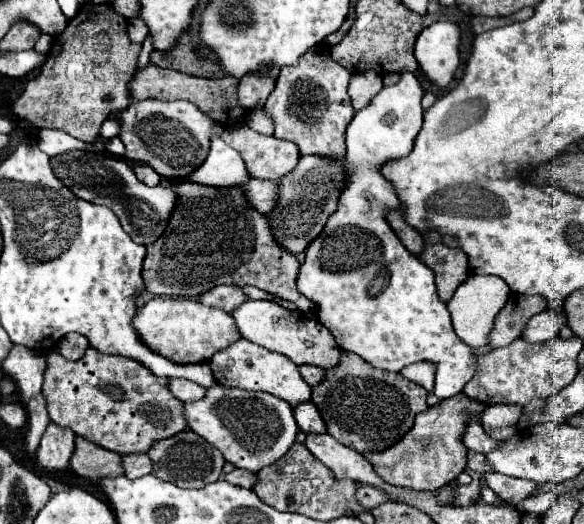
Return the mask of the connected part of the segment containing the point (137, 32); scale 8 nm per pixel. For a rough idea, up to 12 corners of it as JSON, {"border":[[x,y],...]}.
{"border":[[140,17],[128,21],[128,35],[142,43],[148,35],[146,23]]}

